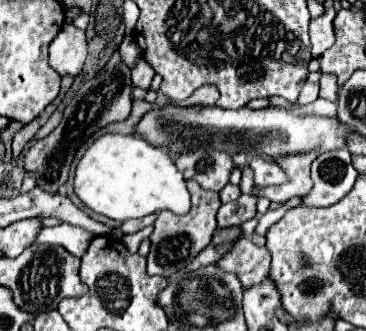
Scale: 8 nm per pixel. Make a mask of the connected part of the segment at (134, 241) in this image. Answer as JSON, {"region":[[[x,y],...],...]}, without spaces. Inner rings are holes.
{"region":[[[144,227],[144,229],[142,229],[142,231],[138,231],[138,233],[124,235],[124,237],[122,237],[122,241],[124,241],[124,245],[128,247],[128,251],[136,253],[136,251],[138,251],[138,247],[140,247],[140,241],[142,241],[142,239],[146,239],[146,237],[150,237],[150,233],[152,233],[152,231],[154,231],[152,227]]]}

